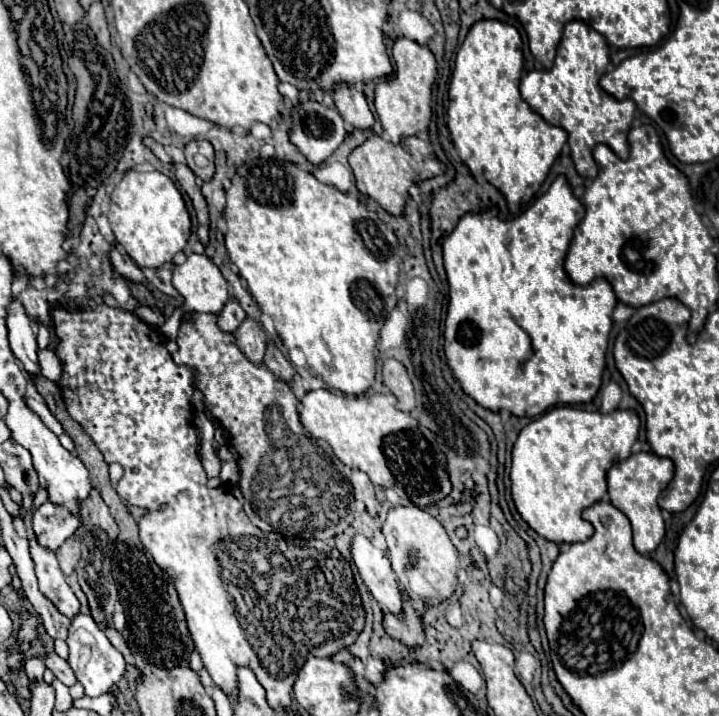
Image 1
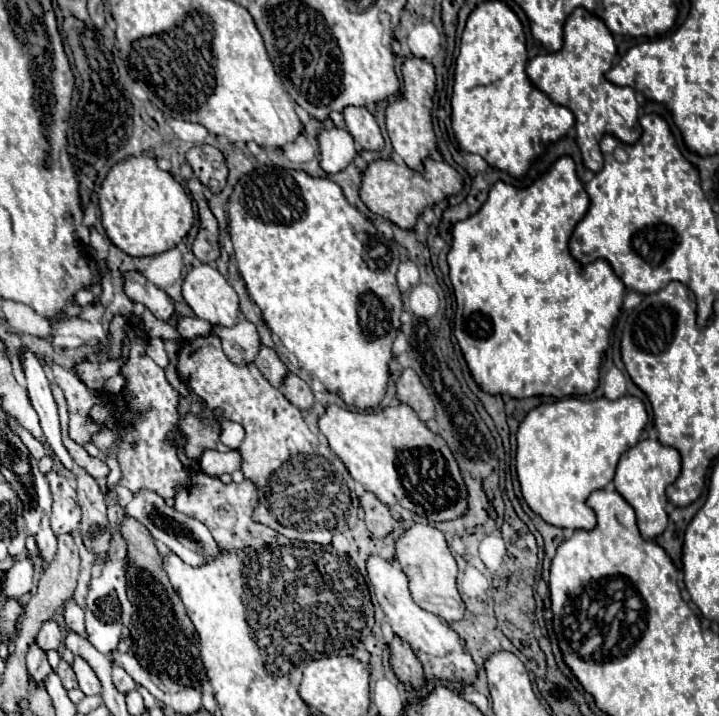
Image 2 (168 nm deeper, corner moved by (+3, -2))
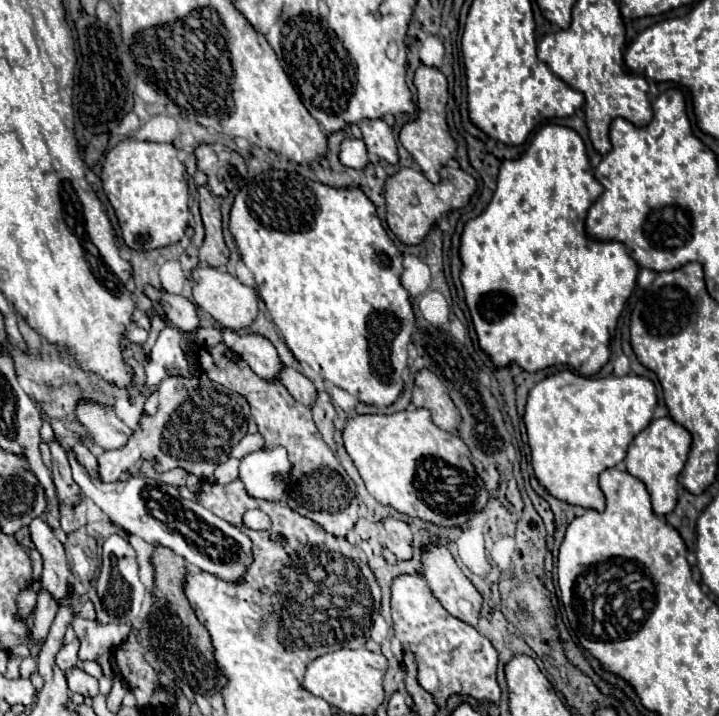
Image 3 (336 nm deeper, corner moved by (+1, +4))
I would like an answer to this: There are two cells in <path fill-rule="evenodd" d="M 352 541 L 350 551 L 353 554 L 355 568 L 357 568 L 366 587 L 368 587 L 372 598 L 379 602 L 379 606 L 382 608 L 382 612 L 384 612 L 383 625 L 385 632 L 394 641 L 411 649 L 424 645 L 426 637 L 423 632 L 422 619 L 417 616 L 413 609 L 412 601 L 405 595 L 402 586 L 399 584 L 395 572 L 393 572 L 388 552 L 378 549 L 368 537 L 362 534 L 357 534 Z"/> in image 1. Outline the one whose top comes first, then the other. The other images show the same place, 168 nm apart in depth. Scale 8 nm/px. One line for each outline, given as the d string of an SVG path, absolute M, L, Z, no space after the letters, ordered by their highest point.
M357 534L352 541L350 551L353 554L355 568L372 598L379 602L382 612L402 616L406 595L393 572L388 552L378 549L362 534Z
M407 596L404 598L404 614L393 616L389 612L384 612L383 625L391 639L411 649L421 647L425 643L422 619L417 616L412 601Z

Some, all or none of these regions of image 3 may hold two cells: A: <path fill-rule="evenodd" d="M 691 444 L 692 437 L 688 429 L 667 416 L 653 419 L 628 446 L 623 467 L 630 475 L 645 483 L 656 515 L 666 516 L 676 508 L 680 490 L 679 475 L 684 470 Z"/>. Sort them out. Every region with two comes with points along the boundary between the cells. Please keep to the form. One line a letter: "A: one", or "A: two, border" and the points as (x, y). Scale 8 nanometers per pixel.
A: one

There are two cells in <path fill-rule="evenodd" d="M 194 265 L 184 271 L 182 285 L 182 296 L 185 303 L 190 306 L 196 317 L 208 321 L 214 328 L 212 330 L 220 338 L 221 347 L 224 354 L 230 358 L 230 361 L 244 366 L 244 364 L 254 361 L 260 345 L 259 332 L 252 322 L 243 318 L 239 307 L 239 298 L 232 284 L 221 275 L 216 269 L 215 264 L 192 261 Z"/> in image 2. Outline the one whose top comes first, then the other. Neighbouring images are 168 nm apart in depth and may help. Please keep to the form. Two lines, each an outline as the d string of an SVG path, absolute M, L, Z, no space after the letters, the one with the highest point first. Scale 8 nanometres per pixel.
M192 261L192 263L194 265L190 267L190 271L188 271L188 267L184 271L185 276L181 283L185 303L190 306L196 317L208 321L213 327L236 325L238 320L243 319L243 314L240 311L238 294L232 288L232 284L224 275L221 275L215 264L200 261Z
M243 318L232 327L219 326L212 328L220 338L224 354L230 361L244 366L254 361L260 345L259 332L252 322Z

